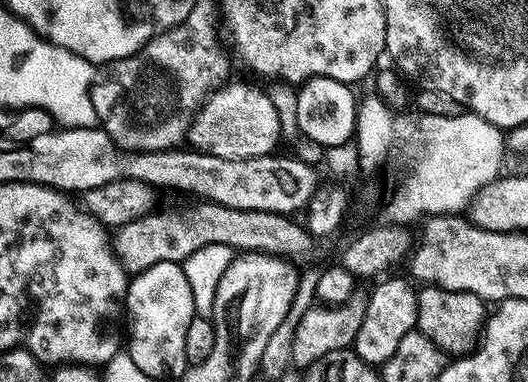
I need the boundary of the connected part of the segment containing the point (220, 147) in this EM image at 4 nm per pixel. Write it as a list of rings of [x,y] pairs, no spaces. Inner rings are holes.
[[[228,83],[203,101],[193,124],[194,147],[217,158],[269,156],[281,144],[277,110],[268,93],[247,84]]]

